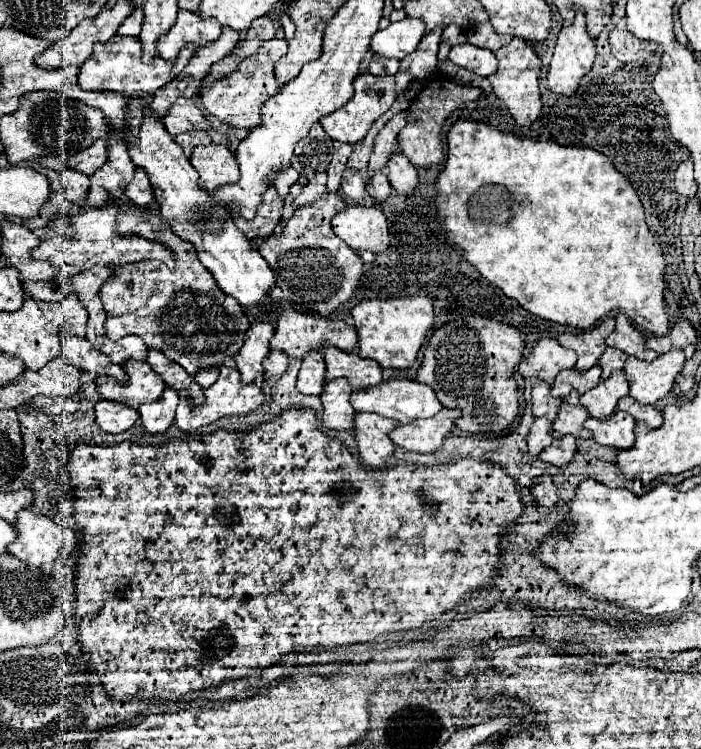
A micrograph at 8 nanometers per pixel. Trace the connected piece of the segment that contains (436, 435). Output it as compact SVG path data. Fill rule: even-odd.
M441 409L435 417L419 419L409 425L399 425L391 431L391 439L397 447L431 455L443 445L445 437L451 433L459 417L459 409Z

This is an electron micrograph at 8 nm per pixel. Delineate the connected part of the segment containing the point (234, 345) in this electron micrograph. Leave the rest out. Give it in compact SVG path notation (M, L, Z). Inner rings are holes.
M127 211L119 215L119 233L137 233L145 239L167 235L167 245L175 253L177 265L169 269L159 261L139 261L115 269L111 279L99 289L99 297L107 311L107 337L115 341L125 335L139 335L149 349L163 351L191 375L199 369L219 367L227 357L235 357L243 347L243 337L251 323L239 301L225 295L213 275L201 265L195 247L177 237L171 229L151 231L143 219L135 219L135 215Z

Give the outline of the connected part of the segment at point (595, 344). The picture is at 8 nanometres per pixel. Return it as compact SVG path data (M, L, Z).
M605 319L601 325L597 325L591 331L573 335L573 333L561 333L557 337L557 341L563 347L569 347L573 351L577 351L577 365L575 369L579 371L587 371L593 365L597 365L597 359L601 357L601 353L607 349L605 345L605 337L615 329L615 319Z

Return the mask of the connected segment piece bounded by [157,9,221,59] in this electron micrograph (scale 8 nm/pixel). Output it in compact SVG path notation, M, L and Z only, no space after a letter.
M179 9L175 25L157 39L157 53L165 59L175 59L183 43L195 43L197 47L207 45L209 41L221 35L221 23L211 17L201 17L193 11Z

